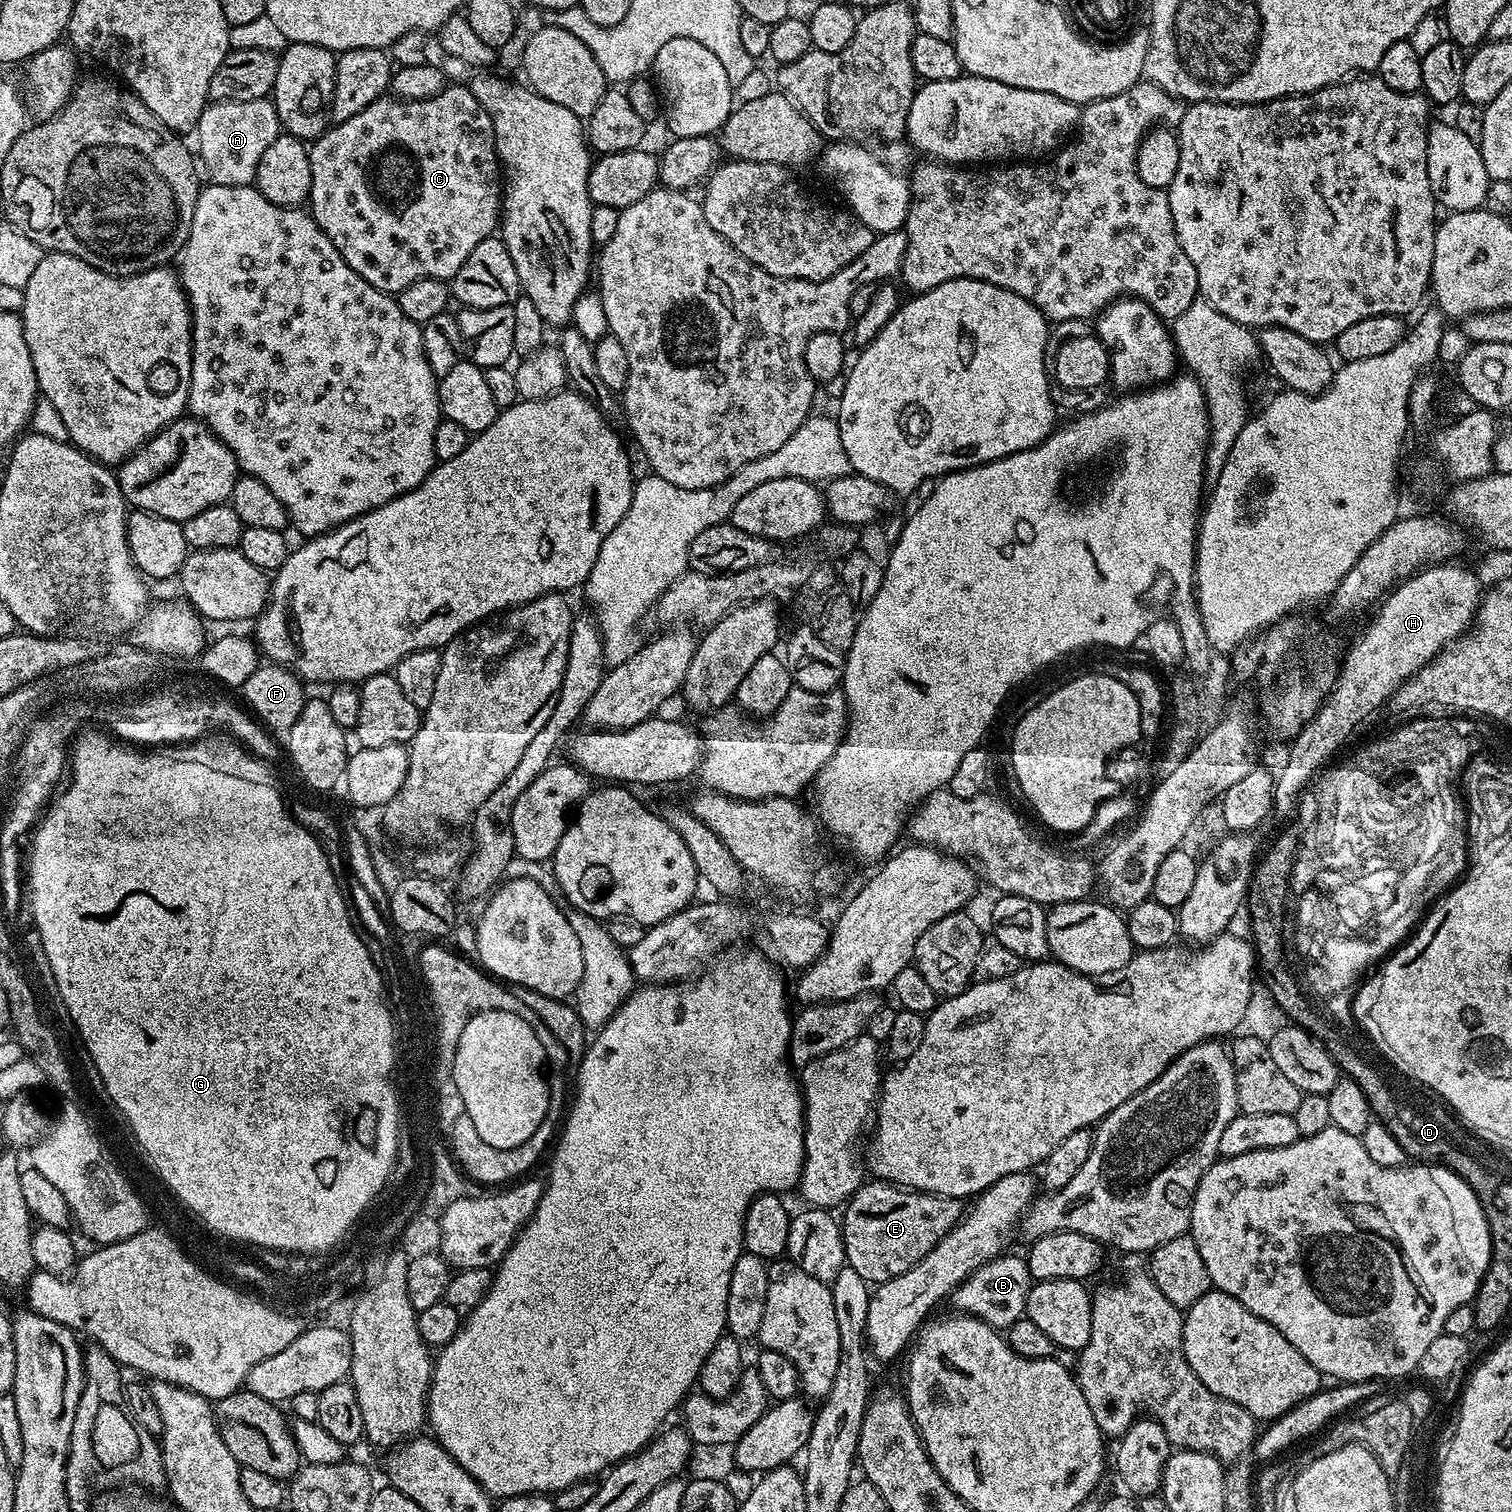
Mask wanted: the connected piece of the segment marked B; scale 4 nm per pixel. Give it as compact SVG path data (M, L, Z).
M1001 1254L995 1256L990 1262L974 1270L950 1294L950 1303L960 1314L977 1316L985 1320L988 1325L997 1330L1011 1329L1025 1315L1024 1307L1028 1301L1028 1291L1034 1283L1028 1261L1023 1255L1008 1256Z

